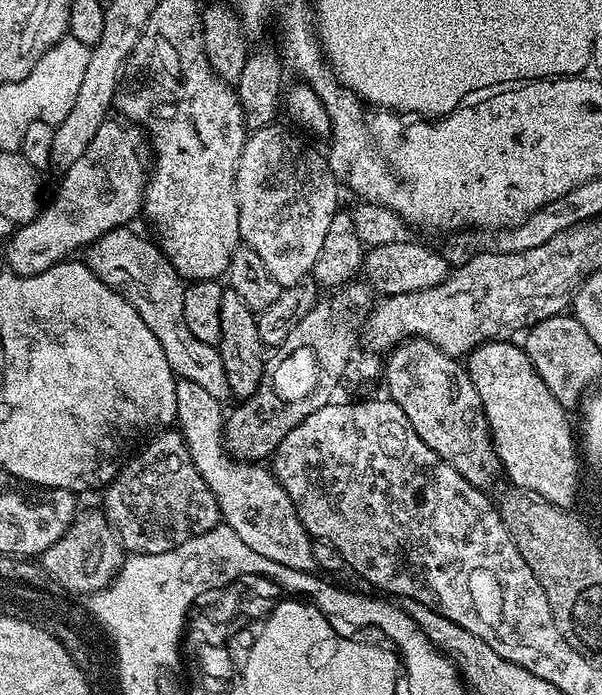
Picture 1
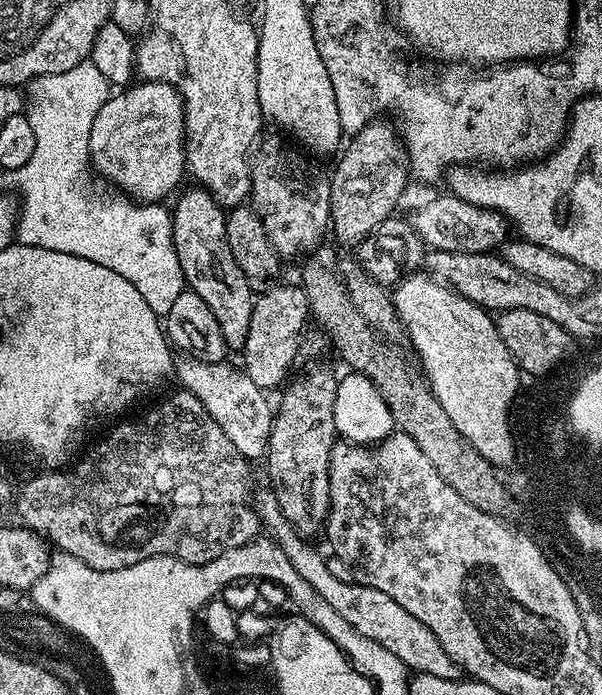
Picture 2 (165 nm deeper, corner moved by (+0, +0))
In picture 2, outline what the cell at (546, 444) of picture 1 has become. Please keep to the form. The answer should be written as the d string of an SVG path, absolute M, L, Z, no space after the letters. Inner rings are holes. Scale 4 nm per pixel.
M405 275L395 285L390 297L396 307L397 317L406 329L407 339L412 339L412 348L424 367L423 375L428 387L438 398L450 422L454 422L458 434L462 434L462 438L466 438L466 442L470 442L470 446L474 446L482 458L489 460L497 469L504 470L512 456L505 408L516 389L517 377L513 371L510 350L506 350L506 342L502 342L502 334L498 334L495 319L485 309L462 298L454 289L441 284L431 275L423 275Z

